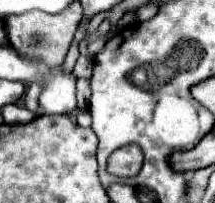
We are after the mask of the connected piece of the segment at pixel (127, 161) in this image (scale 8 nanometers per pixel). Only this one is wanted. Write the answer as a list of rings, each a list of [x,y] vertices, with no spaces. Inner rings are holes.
[[[127,145],[117,149],[109,157],[109,173],[118,177],[133,177],[143,165],[143,153],[137,145]]]

